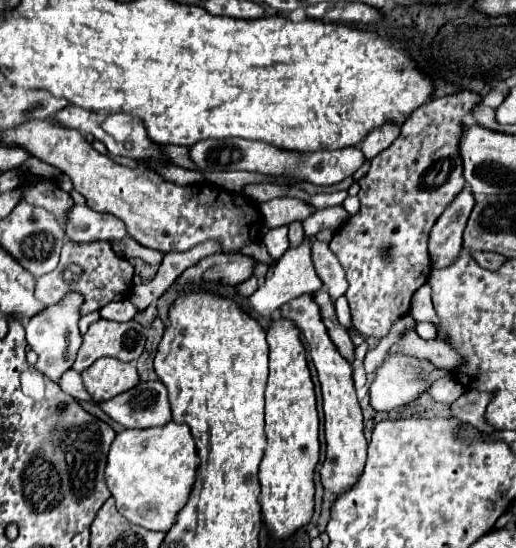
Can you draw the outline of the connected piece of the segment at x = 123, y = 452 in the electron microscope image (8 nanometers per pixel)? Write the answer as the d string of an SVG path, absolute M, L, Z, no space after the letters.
M174 421L154 429L124 429L112 441L104 469L116 509L130 523L152 531L168 531L176 513L188 501L196 481L198 455L190 427Z

